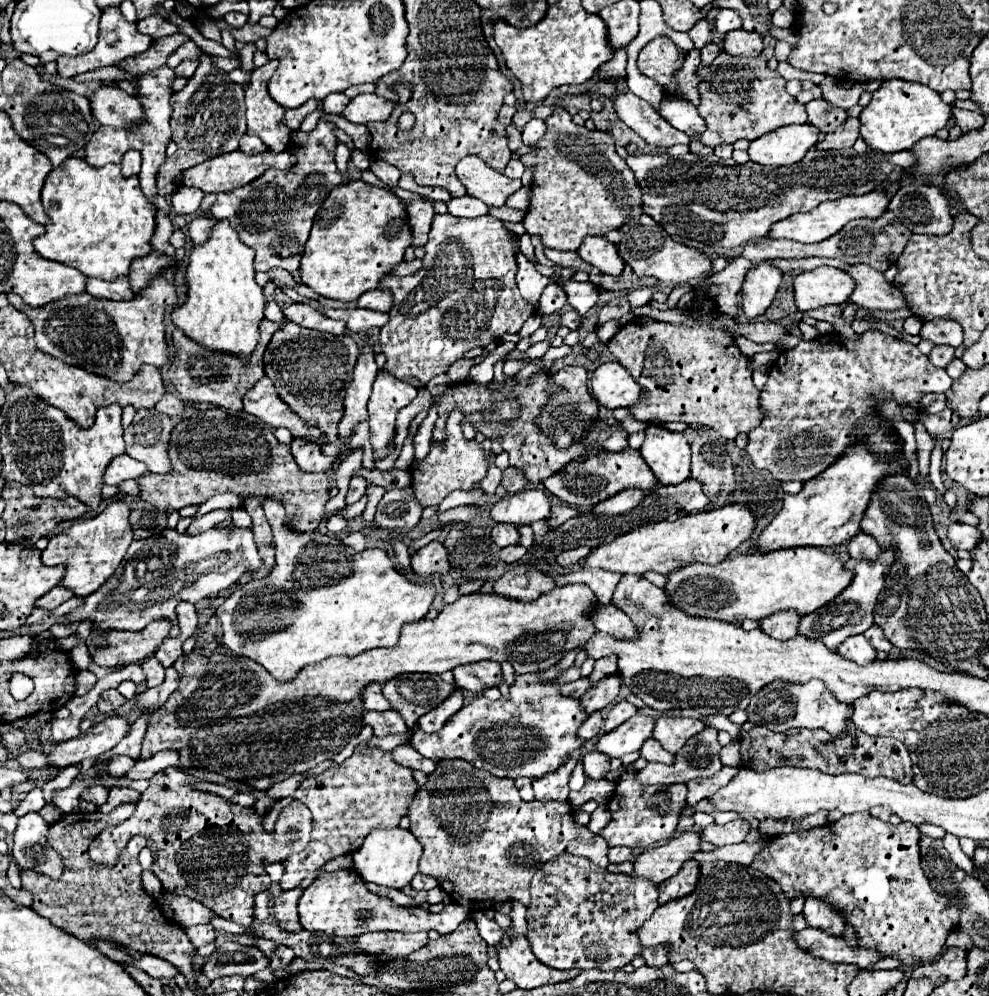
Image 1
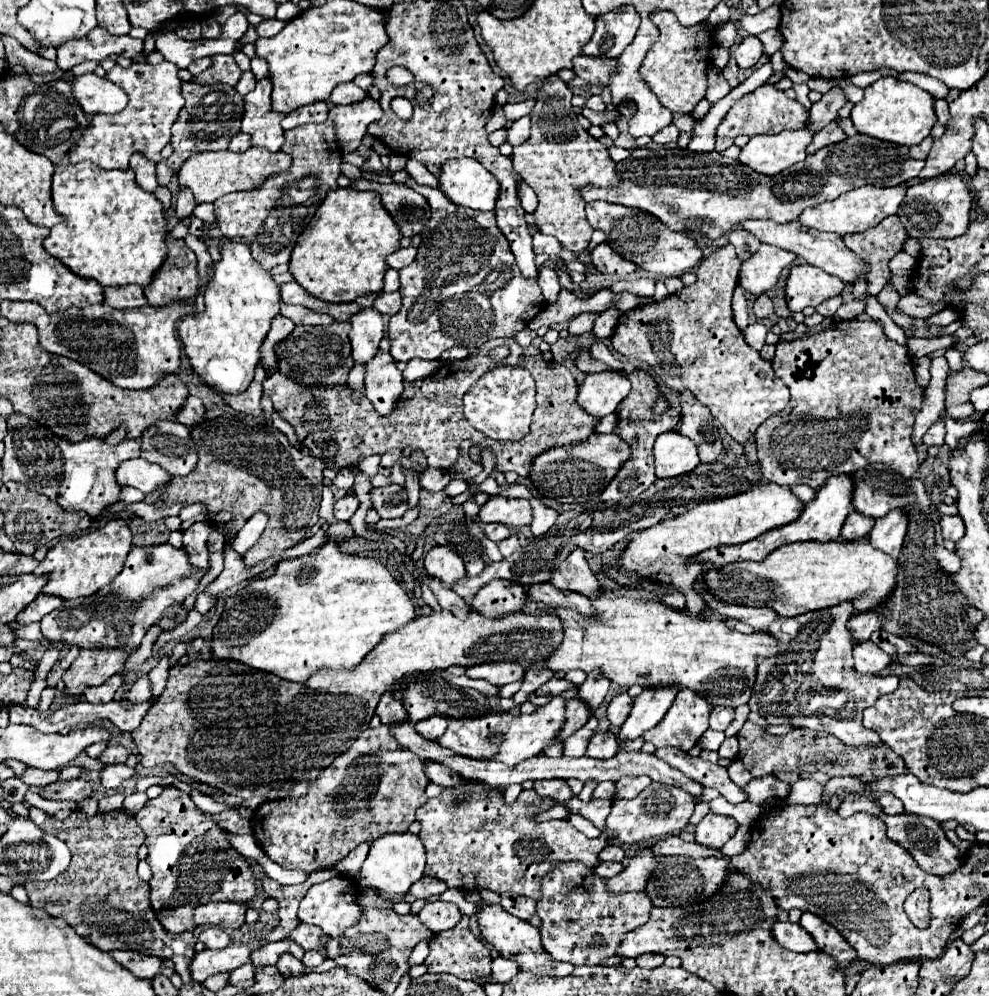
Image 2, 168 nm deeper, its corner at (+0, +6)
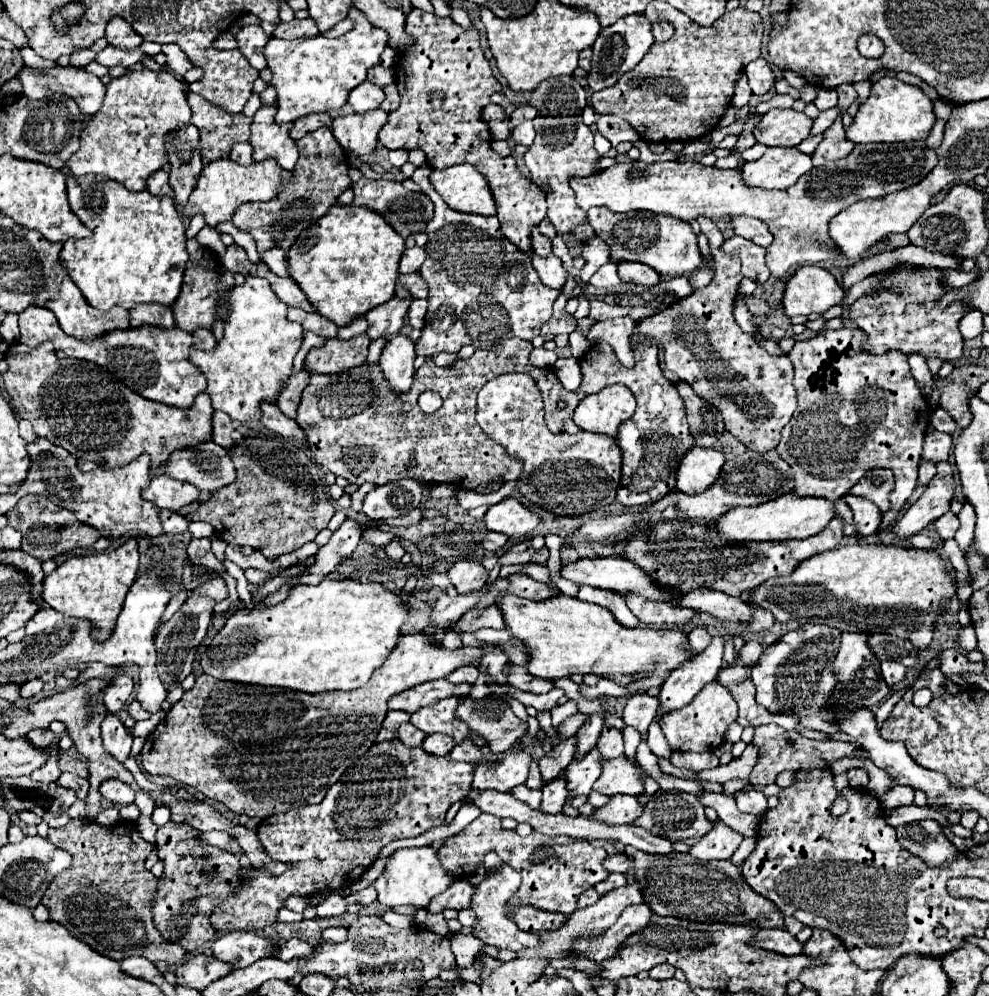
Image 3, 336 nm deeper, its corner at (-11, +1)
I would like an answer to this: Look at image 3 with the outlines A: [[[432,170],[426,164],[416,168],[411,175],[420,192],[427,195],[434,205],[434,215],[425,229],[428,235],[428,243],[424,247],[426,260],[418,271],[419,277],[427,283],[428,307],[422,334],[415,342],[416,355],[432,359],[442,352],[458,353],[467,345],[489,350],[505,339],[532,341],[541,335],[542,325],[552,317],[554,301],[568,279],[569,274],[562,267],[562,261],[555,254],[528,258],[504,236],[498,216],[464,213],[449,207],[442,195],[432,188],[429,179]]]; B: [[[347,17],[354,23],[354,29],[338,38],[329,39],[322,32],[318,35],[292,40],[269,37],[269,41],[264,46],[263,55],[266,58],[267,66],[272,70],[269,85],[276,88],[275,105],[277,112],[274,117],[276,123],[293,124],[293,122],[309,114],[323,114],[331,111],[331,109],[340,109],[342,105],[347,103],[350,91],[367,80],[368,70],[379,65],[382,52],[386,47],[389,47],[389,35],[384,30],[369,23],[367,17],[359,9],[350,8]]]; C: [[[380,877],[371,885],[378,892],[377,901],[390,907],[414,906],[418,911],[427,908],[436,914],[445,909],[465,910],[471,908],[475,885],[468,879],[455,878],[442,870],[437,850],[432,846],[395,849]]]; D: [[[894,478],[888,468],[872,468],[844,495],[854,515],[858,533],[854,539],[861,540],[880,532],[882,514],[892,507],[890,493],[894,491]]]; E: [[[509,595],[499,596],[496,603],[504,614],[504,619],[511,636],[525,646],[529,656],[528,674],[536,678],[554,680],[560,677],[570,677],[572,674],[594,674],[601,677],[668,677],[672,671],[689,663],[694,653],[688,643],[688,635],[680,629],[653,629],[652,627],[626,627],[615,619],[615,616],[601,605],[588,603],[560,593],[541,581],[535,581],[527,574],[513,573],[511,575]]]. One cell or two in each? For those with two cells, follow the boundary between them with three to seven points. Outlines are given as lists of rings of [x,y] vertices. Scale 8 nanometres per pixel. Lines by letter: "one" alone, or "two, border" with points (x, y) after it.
A: two, border (531, 258), (531, 265), (535, 269), (540, 281), (545, 286), (558, 292)
B: one
C: two, border (455, 880), (450, 882), (443, 891), (436, 894), (427, 903), (427, 907)
D: two, border (849, 494), (866, 498), (882, 513)
E: two, border (509, 594), (513, 593), (517, 596), (535, 600), (562, 595)

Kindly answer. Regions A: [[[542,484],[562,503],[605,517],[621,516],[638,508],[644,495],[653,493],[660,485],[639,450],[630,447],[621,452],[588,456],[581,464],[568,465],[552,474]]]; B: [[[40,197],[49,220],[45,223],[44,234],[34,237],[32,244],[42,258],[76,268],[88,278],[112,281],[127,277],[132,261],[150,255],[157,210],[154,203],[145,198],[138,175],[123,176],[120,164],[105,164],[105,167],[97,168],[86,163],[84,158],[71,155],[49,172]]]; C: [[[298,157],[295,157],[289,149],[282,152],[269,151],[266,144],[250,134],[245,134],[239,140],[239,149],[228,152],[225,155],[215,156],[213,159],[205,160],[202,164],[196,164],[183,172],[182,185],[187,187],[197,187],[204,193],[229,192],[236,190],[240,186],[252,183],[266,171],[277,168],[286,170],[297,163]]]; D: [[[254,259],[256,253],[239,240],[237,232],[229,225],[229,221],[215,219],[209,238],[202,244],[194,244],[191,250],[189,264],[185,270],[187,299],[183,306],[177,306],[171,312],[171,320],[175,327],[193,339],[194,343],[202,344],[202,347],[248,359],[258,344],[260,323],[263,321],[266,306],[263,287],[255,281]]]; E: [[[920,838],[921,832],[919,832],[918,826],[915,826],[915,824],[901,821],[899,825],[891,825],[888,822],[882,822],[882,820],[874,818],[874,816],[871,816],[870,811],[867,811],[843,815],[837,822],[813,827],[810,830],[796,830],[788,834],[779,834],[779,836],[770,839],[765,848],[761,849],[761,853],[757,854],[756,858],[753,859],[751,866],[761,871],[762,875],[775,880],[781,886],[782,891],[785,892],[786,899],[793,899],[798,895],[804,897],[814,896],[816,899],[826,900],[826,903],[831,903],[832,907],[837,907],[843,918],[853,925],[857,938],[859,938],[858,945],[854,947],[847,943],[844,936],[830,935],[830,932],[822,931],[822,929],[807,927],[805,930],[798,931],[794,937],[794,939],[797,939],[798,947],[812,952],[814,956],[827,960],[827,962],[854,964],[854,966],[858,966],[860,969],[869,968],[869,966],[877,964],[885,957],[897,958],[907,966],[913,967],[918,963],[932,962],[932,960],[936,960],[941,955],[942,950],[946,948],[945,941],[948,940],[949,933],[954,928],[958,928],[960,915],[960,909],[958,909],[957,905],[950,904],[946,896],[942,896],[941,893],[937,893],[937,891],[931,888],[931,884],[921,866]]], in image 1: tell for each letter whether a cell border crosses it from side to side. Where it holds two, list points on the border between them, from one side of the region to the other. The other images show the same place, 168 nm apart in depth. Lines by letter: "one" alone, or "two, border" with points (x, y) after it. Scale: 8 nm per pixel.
A: two, border (644, 494), (638, 489), (627, 487), (603, 499), (589, 510)
B: one
C: two, border (238, 150), (240, 149), (246, 154), (268, 151)
D: one
E: two, border (858, 945), (877, 950), (886, 956)

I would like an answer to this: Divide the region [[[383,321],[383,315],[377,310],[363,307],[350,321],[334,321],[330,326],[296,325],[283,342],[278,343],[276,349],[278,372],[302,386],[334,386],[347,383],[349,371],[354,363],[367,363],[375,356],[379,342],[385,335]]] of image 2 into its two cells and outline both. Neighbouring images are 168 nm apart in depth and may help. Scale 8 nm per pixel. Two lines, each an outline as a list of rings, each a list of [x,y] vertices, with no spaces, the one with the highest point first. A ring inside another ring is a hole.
[[[362,308],[350,319],[349,339],[354,363],[367,363],[375,356],[379,342],[384,338],[383,315],[374,308]]]
[[[334,321],[330,326],[296,325],[283,342],[278,343],[278,372],[302,386],[347,383],[349,371],[354,366],[350,331],[350,321]]]

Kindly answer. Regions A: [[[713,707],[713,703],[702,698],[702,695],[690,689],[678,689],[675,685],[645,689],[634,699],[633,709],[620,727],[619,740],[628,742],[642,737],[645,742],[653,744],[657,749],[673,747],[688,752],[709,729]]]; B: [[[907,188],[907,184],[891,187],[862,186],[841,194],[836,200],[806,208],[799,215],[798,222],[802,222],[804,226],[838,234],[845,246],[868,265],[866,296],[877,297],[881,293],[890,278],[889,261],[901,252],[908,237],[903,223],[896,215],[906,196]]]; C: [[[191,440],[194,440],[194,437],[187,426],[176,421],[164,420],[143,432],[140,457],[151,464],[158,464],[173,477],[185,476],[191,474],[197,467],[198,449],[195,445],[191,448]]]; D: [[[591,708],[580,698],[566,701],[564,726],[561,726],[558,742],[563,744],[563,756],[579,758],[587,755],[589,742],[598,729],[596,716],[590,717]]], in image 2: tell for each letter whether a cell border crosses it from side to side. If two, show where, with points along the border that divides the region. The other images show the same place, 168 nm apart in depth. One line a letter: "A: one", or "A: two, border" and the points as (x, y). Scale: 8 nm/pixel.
A: two, border (680, 689), (662, 718), (652, 728), (648, 729), (642, 737)
B: two, border (895, 215), (891, 214), (863, 231), (850, 233), (842, 237)
C: one
D: two, border (589, 716), (588, 720), (581, 727), (562, 742)

